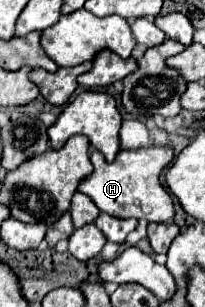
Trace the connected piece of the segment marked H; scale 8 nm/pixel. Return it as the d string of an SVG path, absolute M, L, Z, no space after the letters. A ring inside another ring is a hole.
M149 146L141 150L121 150L117 158L107 164L105 158L93 150L91 164L93 174L79 184L79 192L89 196L95 206L105 214L139 214L139 216L119 216L119 218L145 218L147 222L173 222L173 200L159 182L159 174L173 160L171 146ZM151 172L151 176L147 176ZM121 210L121 212L107 212Z

